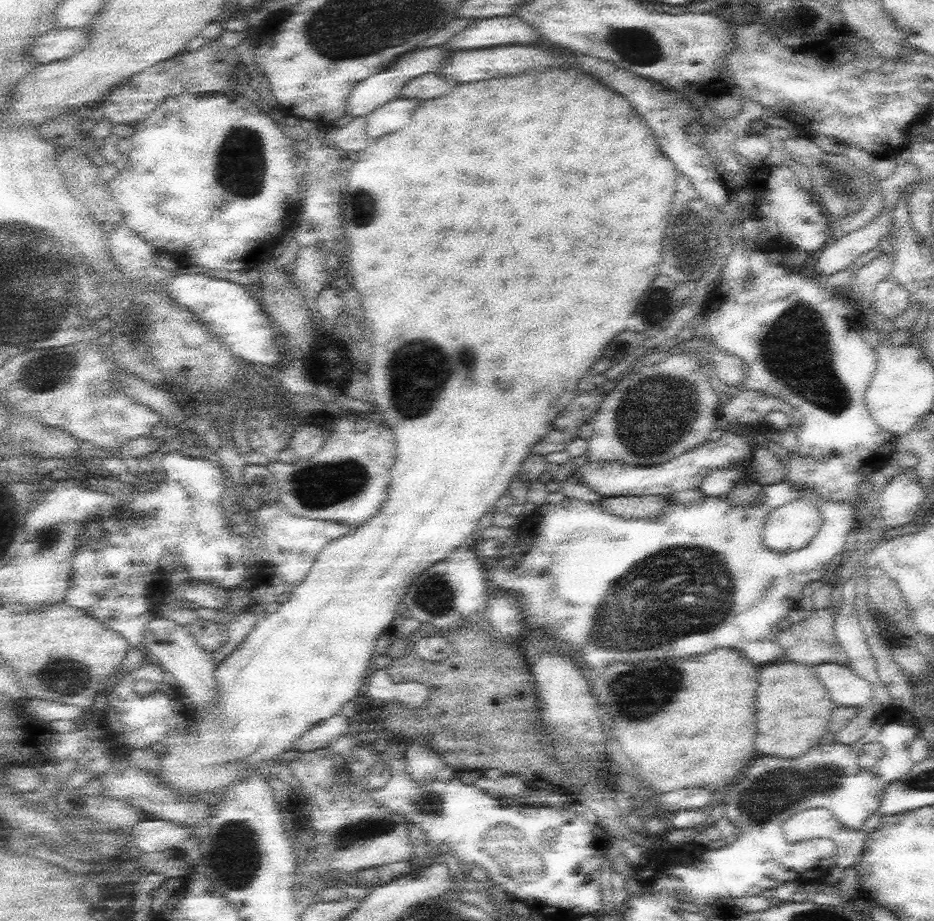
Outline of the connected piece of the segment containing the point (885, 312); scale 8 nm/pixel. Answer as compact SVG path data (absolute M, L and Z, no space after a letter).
M890 275L877 284L870 309L892 321L910 308L909 303L908 290Z

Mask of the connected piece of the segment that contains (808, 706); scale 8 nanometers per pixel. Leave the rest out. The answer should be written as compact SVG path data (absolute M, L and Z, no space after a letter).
M781 660L762 666L760 686L758 686L758 738L756 738L756 754L770 754L780 758L800 758L820 744L826 735L831 722L830 716L837 708L828 696L828 690L818 677L815 667L802 663Z

